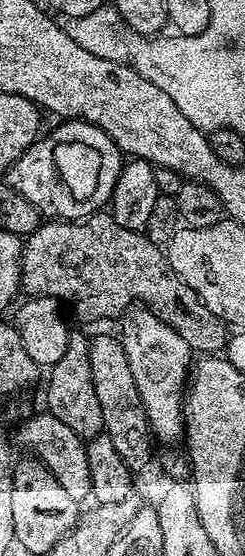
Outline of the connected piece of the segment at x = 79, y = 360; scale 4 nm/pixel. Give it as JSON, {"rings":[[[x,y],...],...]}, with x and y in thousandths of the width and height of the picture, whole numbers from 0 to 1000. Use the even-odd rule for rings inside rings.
{"rings":[[[294,595],[278,608],[269,635],[241,651],[204,660],[192,691],[192,739],[241,759],[265,761],[282,772],[306,773],[335,791],[359,795],[429,775],[420,766],[420,737],[388,707],[388,691],[371,673],[367,610],[339,599]]]}

